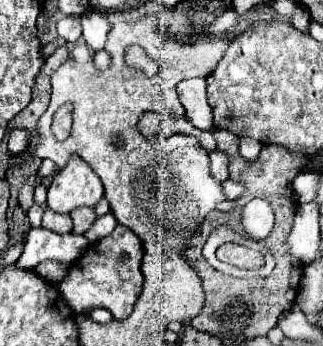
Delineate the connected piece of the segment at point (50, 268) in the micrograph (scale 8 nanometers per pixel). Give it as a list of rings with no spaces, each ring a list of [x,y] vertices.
[[[42,261],[38,263],[36,271],[42,273],[42,277],[48,277],[52,281],[62,281],[68,275],[68,265],[66,263],[58,263],[58,261]]]

